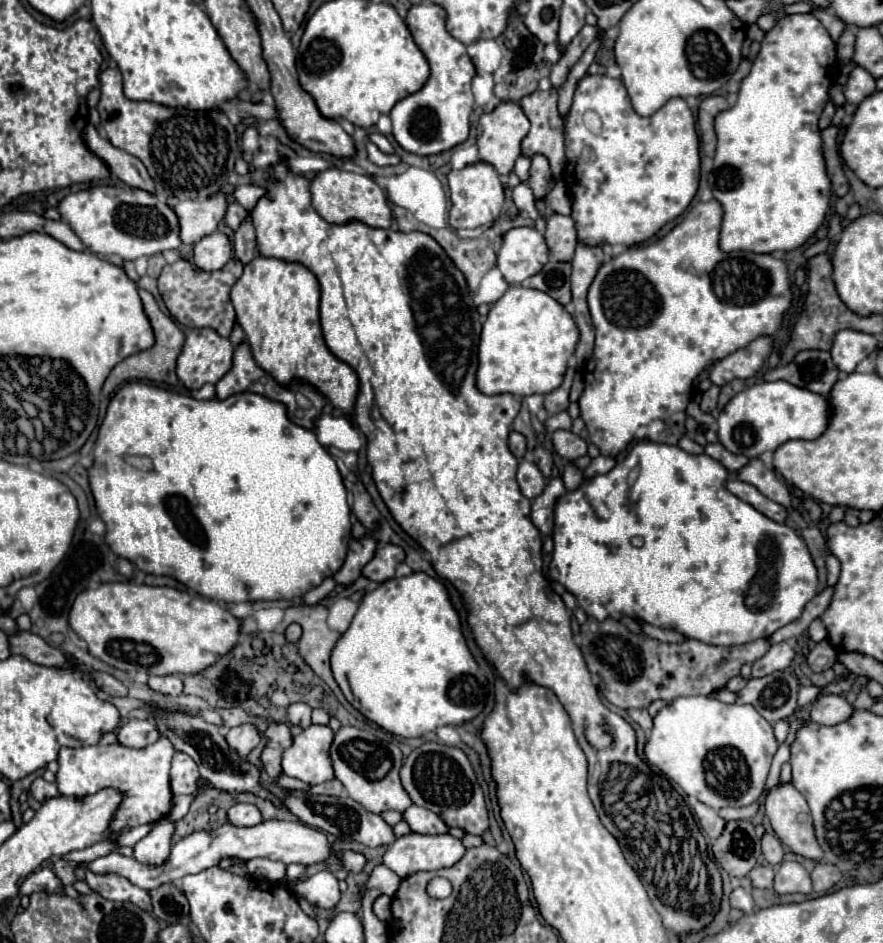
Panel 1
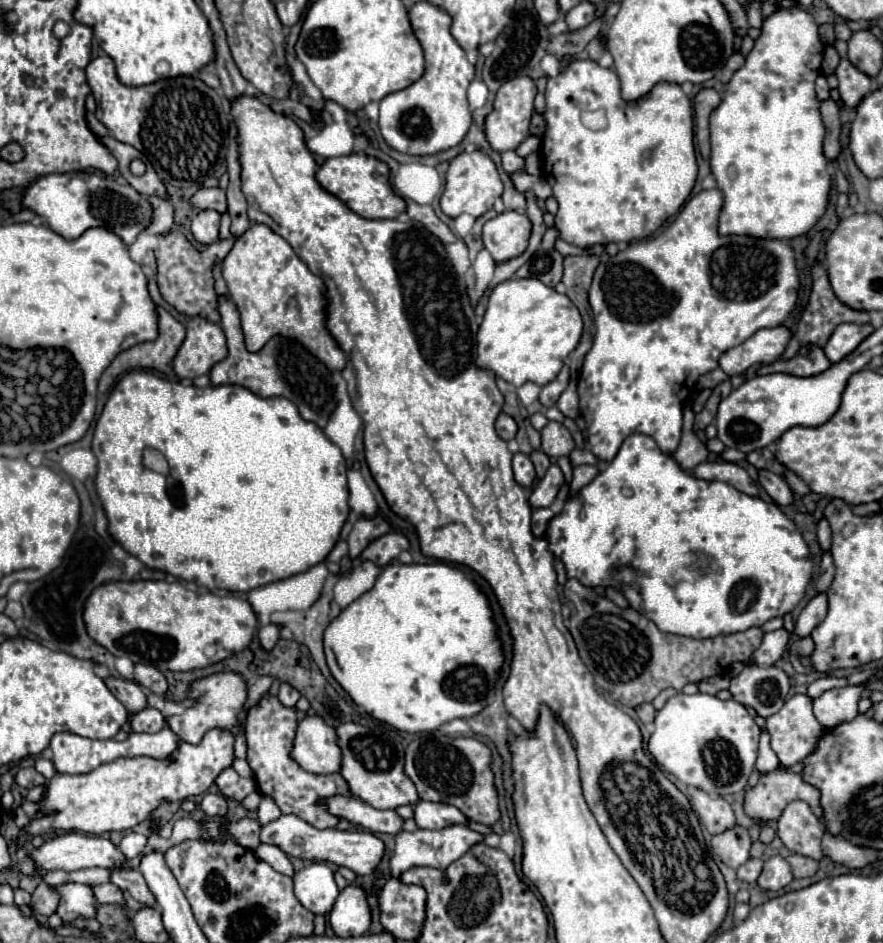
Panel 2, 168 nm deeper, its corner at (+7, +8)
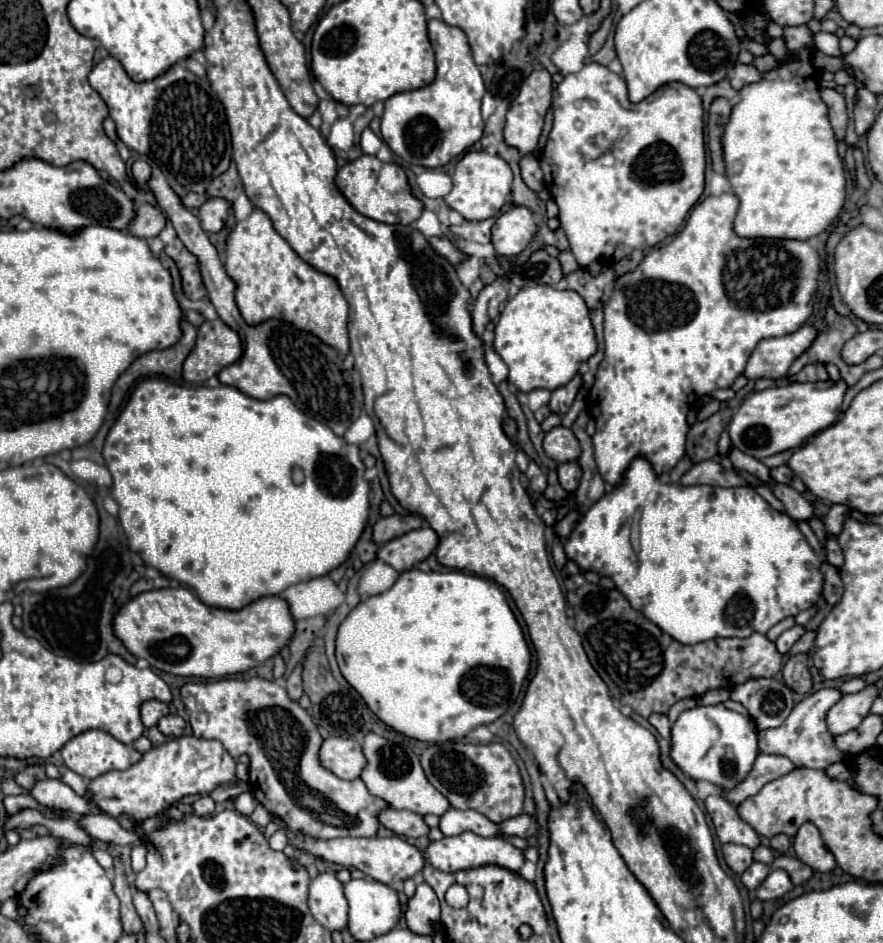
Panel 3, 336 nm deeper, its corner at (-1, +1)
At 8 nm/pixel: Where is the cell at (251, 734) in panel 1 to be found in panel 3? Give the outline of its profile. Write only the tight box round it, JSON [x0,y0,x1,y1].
[89,736,235,820]

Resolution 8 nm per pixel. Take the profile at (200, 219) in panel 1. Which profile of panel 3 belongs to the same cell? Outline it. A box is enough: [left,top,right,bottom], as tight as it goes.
[129,204,165,238]

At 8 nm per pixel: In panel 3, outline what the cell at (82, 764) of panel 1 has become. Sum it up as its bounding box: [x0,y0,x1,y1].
[61,730,141,780]

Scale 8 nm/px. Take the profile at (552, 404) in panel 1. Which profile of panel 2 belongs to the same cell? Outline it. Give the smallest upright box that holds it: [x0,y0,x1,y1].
[539,365,569,407]

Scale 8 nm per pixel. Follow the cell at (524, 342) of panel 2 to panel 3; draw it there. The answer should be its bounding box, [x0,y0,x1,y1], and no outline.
[493,284,597,392]

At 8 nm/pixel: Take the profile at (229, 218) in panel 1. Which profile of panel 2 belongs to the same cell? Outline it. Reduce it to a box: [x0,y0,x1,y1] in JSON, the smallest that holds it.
[191,189,227,213]

